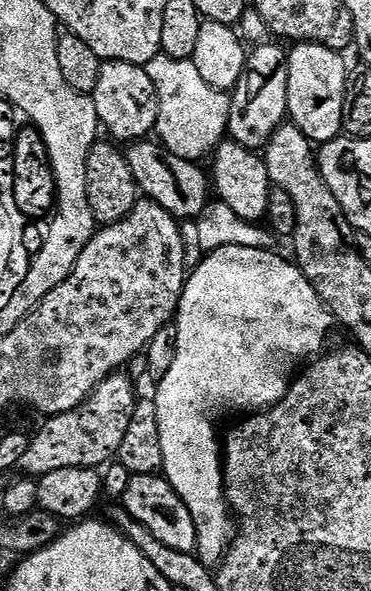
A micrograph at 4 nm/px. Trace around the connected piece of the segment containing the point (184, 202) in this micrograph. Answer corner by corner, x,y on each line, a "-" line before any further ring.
145,139
129,144
126,156
130,163
130,171
136,180
136,188
147,200
158,203
177,219
196,219
210,204
210,177
204,173
195,161
178,159
169,149
152,139

